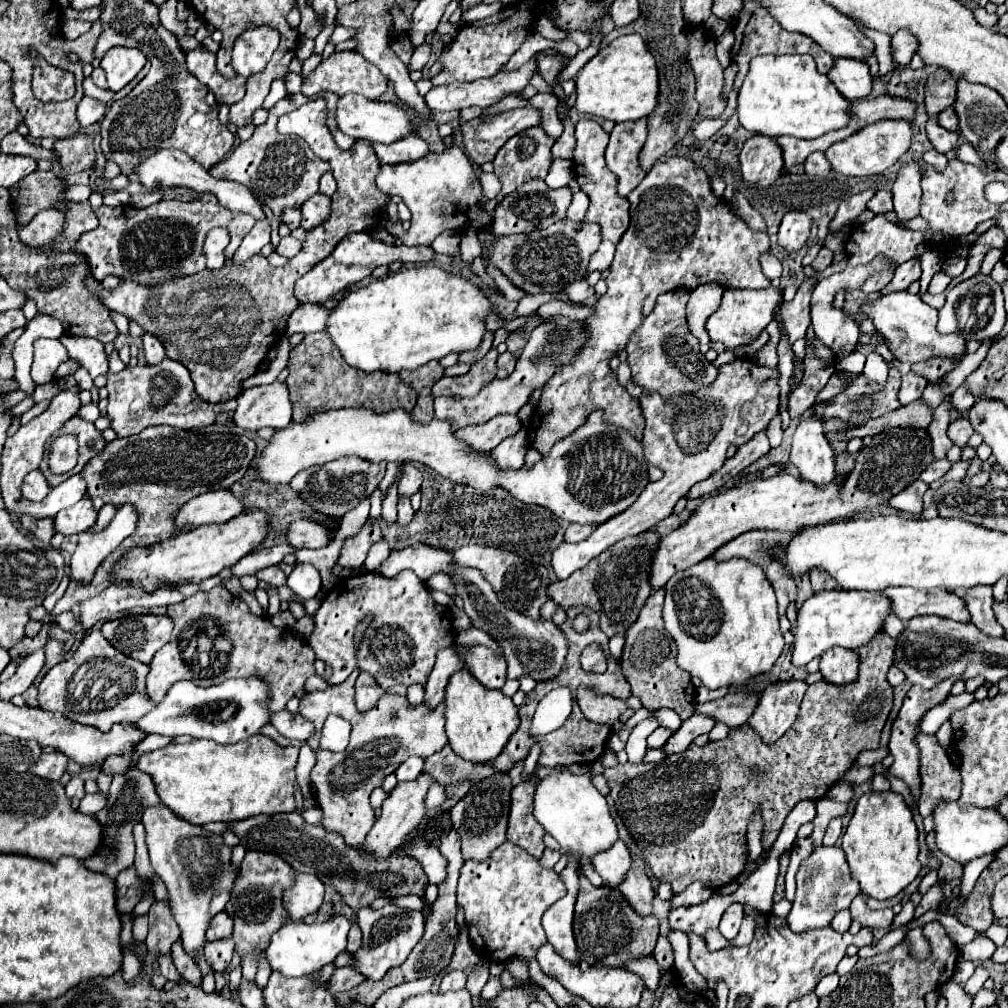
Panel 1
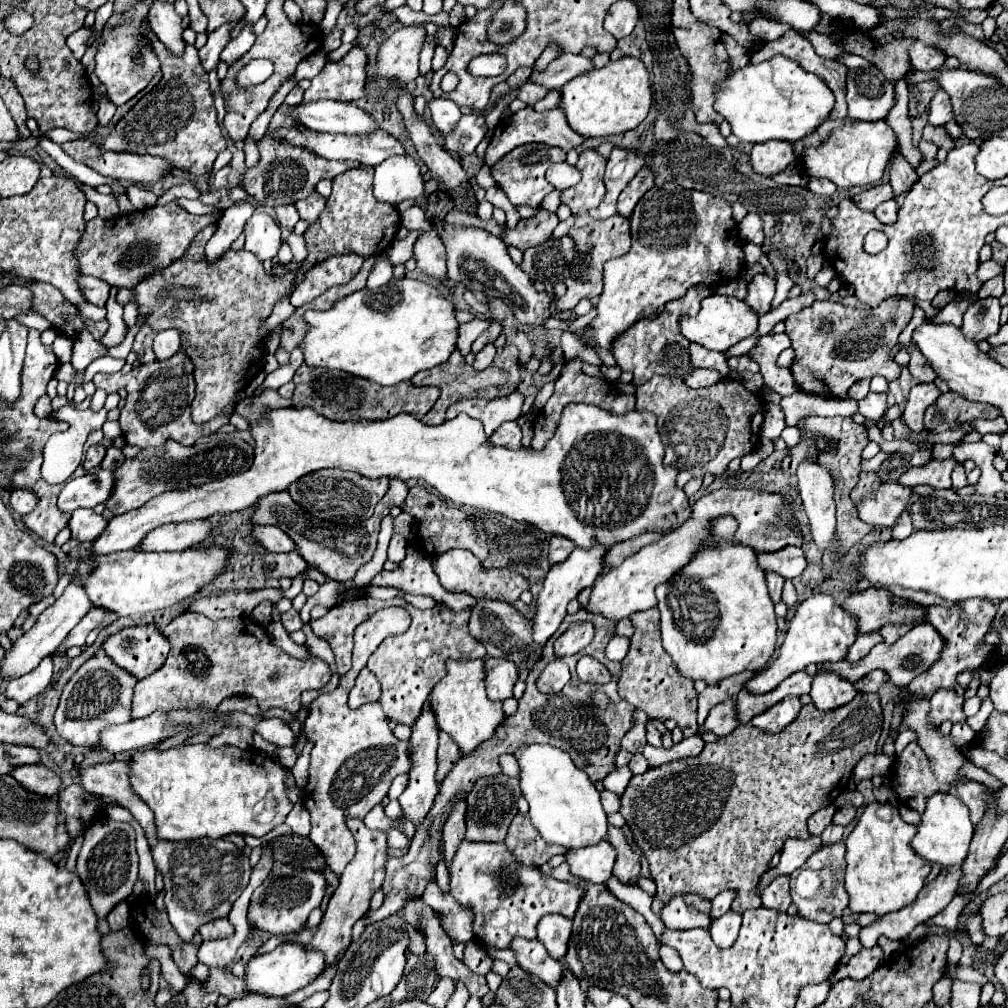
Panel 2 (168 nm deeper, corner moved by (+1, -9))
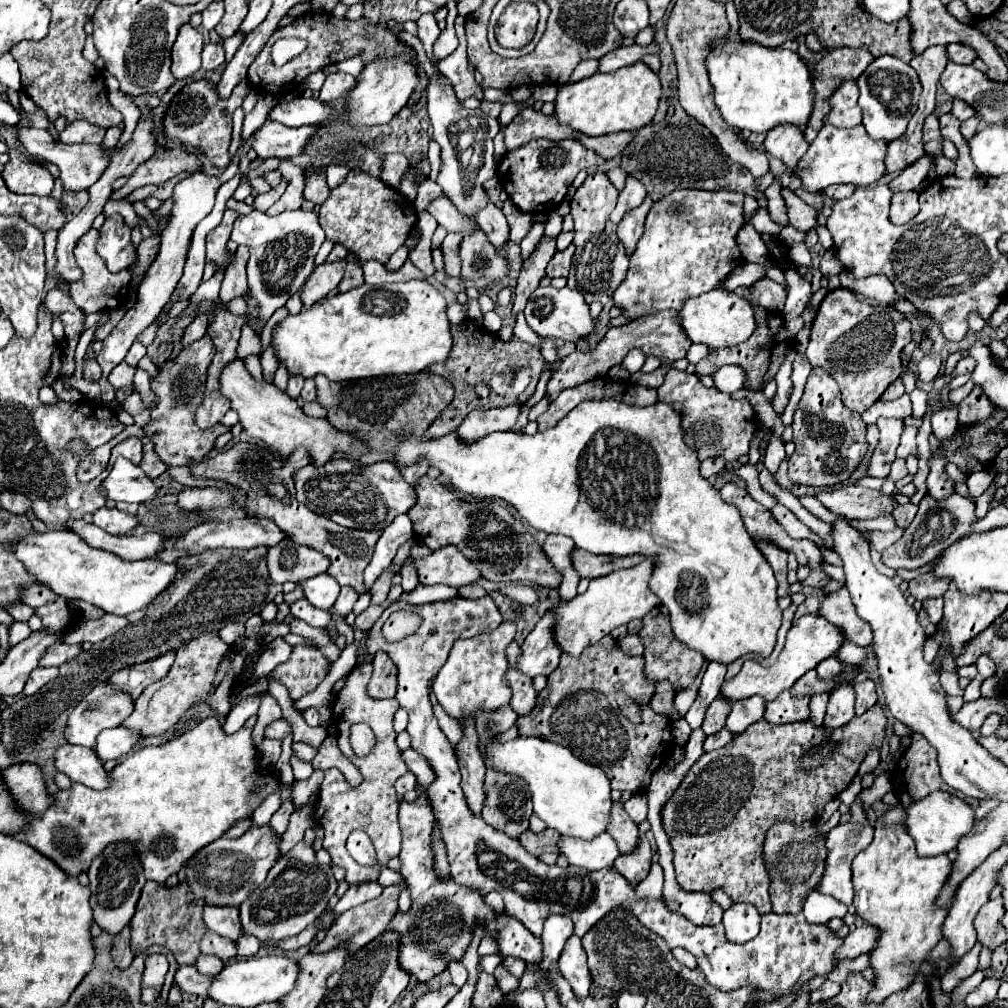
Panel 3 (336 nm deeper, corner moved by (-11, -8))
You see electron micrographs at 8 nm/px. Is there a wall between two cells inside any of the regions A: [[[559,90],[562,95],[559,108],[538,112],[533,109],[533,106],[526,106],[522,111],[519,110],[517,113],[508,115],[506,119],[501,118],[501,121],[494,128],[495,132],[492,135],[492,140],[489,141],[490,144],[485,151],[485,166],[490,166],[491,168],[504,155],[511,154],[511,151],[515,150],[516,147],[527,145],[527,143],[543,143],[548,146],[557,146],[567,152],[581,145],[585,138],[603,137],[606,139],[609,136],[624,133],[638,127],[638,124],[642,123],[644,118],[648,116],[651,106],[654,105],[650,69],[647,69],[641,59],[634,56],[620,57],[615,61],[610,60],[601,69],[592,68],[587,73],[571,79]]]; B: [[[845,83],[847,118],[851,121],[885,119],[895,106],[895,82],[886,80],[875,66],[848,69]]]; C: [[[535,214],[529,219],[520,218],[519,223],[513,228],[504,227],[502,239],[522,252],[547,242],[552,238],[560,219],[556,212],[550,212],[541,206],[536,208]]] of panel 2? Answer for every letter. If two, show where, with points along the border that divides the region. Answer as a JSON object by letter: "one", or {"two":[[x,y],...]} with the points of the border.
{"A":{"two":[[558,108],[564,113],[567,124],[585,137]]},"B":"one","C":"one"}

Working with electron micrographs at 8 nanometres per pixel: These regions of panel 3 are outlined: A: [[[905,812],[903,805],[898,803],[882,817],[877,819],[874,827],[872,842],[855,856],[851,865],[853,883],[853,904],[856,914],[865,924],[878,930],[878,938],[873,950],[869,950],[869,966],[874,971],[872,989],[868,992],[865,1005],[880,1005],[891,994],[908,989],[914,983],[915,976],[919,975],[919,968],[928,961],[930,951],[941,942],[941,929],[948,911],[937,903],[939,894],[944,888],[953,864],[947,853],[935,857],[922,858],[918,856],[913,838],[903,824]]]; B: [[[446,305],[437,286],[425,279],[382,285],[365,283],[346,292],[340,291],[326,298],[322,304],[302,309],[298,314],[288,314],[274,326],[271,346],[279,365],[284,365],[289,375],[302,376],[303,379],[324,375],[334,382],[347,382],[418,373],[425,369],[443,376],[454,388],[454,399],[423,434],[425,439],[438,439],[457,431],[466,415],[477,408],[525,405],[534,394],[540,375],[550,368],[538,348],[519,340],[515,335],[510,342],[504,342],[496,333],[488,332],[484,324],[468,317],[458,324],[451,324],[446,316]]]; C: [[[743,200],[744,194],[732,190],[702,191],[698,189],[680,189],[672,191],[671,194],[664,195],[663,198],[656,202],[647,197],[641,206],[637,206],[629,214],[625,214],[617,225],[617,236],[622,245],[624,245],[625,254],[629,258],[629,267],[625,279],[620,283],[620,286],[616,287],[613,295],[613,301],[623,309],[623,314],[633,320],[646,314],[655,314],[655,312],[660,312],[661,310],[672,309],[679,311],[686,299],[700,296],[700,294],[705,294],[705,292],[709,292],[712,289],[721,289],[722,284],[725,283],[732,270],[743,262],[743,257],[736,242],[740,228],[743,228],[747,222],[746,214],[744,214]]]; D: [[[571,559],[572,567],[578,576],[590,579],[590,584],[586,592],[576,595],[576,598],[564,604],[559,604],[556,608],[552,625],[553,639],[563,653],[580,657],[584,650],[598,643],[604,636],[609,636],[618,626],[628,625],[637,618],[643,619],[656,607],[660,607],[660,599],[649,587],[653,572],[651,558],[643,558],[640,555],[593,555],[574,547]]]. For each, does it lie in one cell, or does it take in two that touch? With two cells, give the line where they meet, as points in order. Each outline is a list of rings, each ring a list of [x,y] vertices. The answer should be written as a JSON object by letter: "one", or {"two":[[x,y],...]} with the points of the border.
{"A":"one","B":{"two":[[451,324],[449,331],[452,342],[449,352],[442,361],[432,363],[427,368]]},"C":{"two":[[653,202],[645,215],[642,233],[629,259]]},"D":{"two":[[643,558],[629,567],[616,569],[590,580]]}}

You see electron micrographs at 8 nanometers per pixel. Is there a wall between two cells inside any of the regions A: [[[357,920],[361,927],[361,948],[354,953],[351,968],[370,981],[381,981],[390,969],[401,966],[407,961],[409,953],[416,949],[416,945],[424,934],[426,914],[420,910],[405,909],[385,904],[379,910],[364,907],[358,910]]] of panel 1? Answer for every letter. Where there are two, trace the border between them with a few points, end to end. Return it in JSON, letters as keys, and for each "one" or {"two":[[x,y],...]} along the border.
{"A":"one"}

